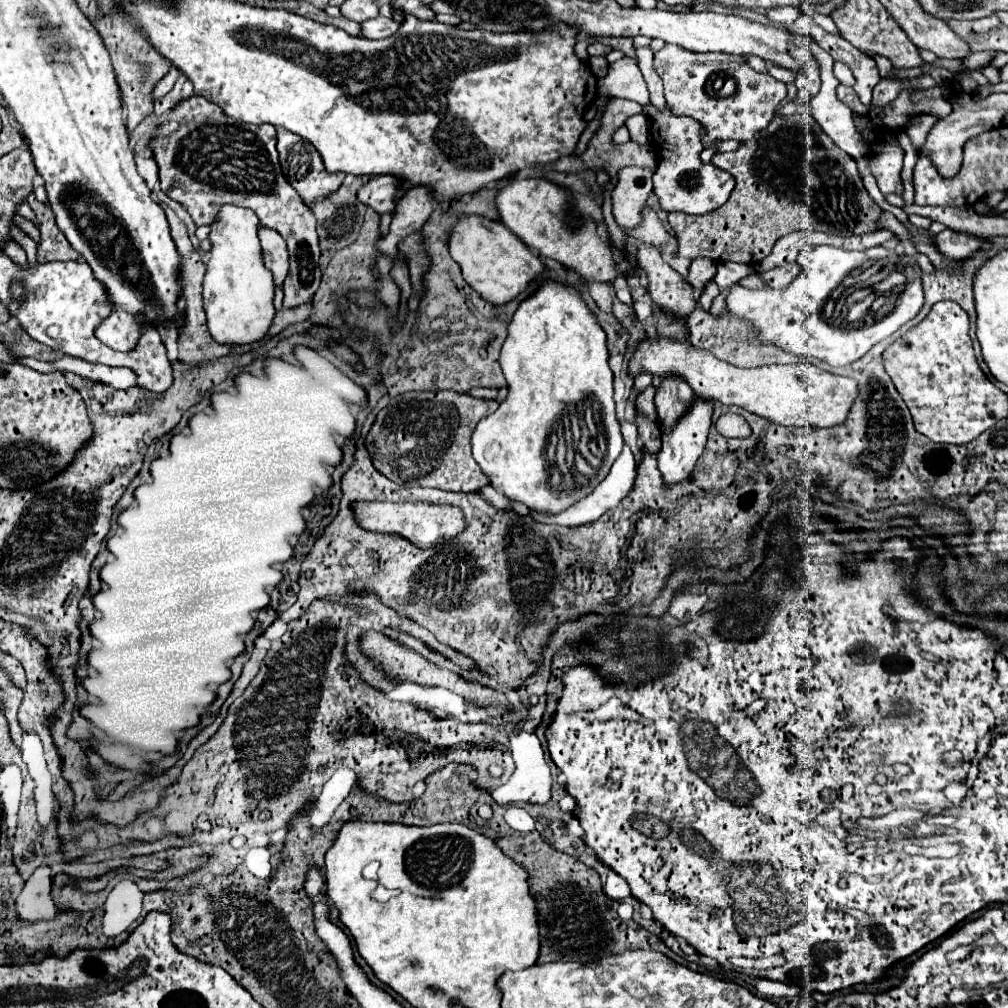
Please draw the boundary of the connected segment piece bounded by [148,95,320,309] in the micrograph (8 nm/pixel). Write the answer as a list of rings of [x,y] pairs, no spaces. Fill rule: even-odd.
[[[192,95],[190,99],[182,101],[170,111],[170,115],[160,123],[156,135],[152,135],[148,147],[160,171],[162,191],[170,199],[178,201],[192,215],[196,225],[212,225],[220,211],[220,205],[228,203],[252,209],[260,219],[260,227],[270,227],[278,231],[286,239],[292,257],[292,267],[284,281],[284,307],[294,309],[312,303],[312,297],[320,285],[320,267],[318,267],[320,249],[316,235],[316,219],[312,211],[296,195],[292,185],[288,185],[288,181],[280,171],[278,151],[276,151],[276,129],[272,125],[246,125],[234,121],[232,117],[224,115],[216,103],[208,101],[206,97]]]

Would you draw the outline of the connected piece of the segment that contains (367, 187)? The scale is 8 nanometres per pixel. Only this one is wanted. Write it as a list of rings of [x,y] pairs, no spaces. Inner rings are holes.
[[[392,175],[374,177],[358,189],[358,201],[372,207],[376,213],[392,213],[394,211],[394,193],[398,189],[398,181]]]

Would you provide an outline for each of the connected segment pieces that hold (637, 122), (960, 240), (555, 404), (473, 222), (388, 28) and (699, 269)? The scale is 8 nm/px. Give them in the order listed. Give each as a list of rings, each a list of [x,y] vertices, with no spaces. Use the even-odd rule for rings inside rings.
[[[632,115],[632,117],[626,121],[626,127],[628,127],[628,131],[630,131],[632,141],[636,141],[636,143],[642,145],[650,142],[651,124],[644,115]]]
[[[944,229],[936,235],[936,245],[940,253],[952,259],[968,259],[976,249],[982,247],[982,239],[968,233],[958,233],[952,229]]]
[[[546,281],[532,297],[520,303],[508,327],[500,365],[508,381],[508,397],[500,407],[484,417],[472,431],[472,457],[494,489],[500,489],[510,501],[524,503],[530,511],[552,515],[574,505],[610,473],[612,463],[624,447],[620,423],[616,421],[612,399],[612,369],[608,365],[606,333],[594,313],[584,305],[574,287]],[[578,459],[592,469],[578,467]]]
[[[464,217],[454,225],[450,235],[450,255],[462,267],[464,281],[480,293],[482,299],[494,305],[506,305],[516,299],[526,287],[544,273],[544,263],[534,255],[504,223],[494,223],[484,217]]]
[[[374,17],[368,19],[360,25],[360,35],[368,37],[368,39],[384,39],[390,37],[398,31],[398,23],[394,19],[386,19],[386,17]]]
[[[696,259],[696,261],[692,261],[690,273],[688,273],[688,283],[702,293],[706,283],[716,275],[717,264],[712,259]]]

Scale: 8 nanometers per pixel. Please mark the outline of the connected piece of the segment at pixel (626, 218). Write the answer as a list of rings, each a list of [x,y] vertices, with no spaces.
[[[636,166],[624,167],[618,173],[618,185],[612,191],[612,213],[624,229],[638,227],[642,221],[640,211],[652,193],[652,175],[652,169]]]

